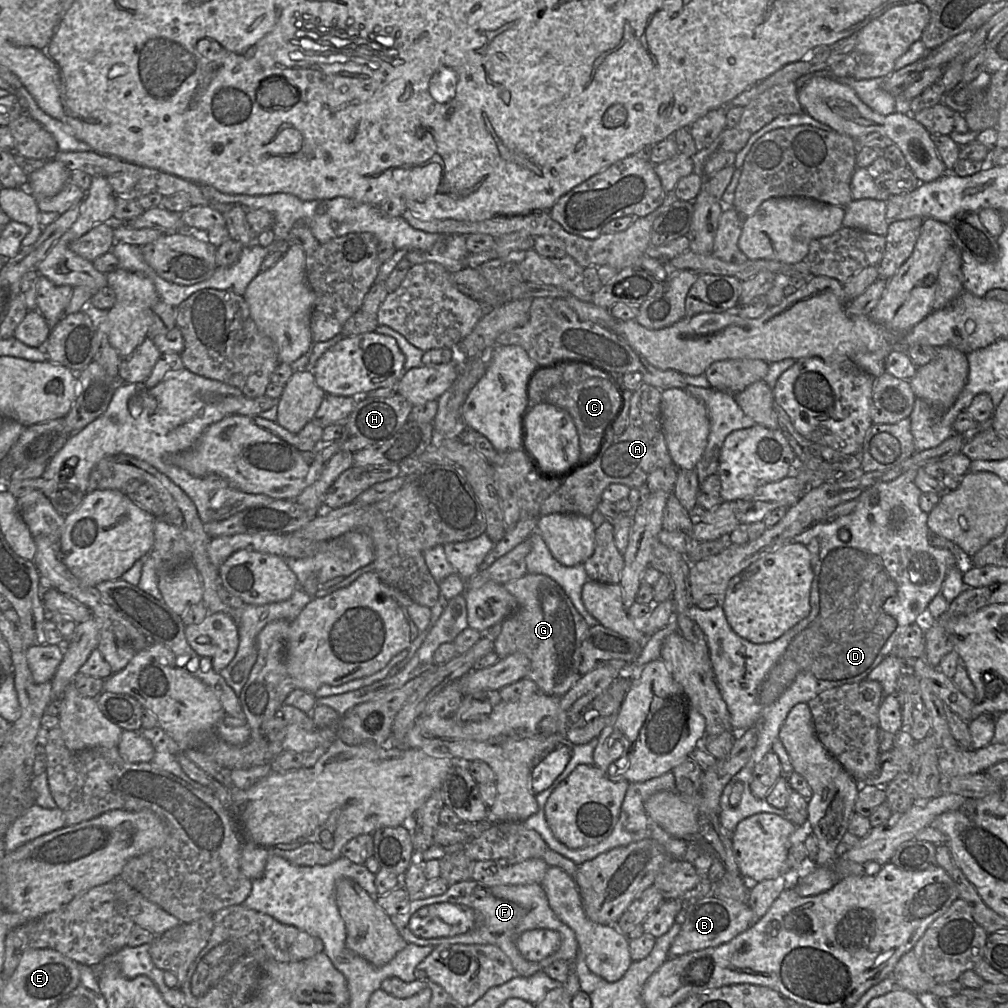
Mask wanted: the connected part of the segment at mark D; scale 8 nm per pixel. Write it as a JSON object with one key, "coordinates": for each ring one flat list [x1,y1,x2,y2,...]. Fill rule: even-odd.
{"coordinates":[[911,468,892,481,880,482,868,487,858,496,858,498,856,498,857,505,850,514,839,517,832,522,817,522,809,528,807,528,806,530,804,530,802,533,794,537,793,541,803,544,811,554,813,581,810,592,810,613,806,618,801,620,799,623,797,623,794,627,789,629,775,641,769,643,755,644,740,637,730,627,726,619,722,605,717,605,716,607,707,610,700,609,697,605,693,605,688,609,689,618,698,624,698,626,701,628,705,635,710,662,714,670,715,680,718,685,721,697,726,703,727,709,730,714,732,731,735,734,738,734,743,731,746,731,751,727,755,727,757,729,757,741,750,758,748,759,747,763,740,769,740,771,738,771,725,785,720,796,720,808,718,812,718,818,721,826,724,829,726,829,727,832,731,833,741,820,757,813,765,812,775,814,778,816,785,816,785,812,783,809,775,808,769,805,765,799,755,798,750,791,750,782,752,780,752,773,755,764,759,762,762,759,762,757,769,751,774,752,779,758,783,775,789,775,793,771,793,767,790,762,789,756,784,746,778,739,780,727,783,724,787,714,792,709,792,707,800,702,807,703,821,692,828,690,830,688,834,688,844,684,860,682,866,678,869,680,877,681,881,684,883,689,883,699,888,695,896,695,898,691,898,679,905,671,904,660,892,654,895,641,898,638,899,634,902,633,908,625,914,624,918,617,923,617,925,615,930,601,936,595,938,595,939,593,943,595,949,604,964,590,965,585,962,581,963,575,956,566,957,561,952,552,947,548,931,546,927,540,928,534,930,532,927,526,928,514,923,512,919,507,919,498,922,492,914,483,918,469,920,468],[897,506,901,506,906,510,907,520,903,527,901,527,897,531,894,531,889,527,888,518,891,510],[841,529,846,529,850,533,850,538,846,542,840,540,838,536,838,533],[916,571,919,571,920,577,927,577,927,574,932,574,933,571,936,571,936,578,932,582,920,582,917,580,919,575,918,573,916,573],[738,781,743,784,743,792,741,793,739,803,736,806,731,806,731,804,729,803,729,795,732,791,734,784]]}

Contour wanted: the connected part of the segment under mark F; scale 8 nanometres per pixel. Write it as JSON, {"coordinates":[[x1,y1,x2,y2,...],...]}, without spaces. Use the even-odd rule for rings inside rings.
{"coordinates":[[468,880,464,882,458,882,448,887,447,891,440,895,431,898,413,898,407,908,407,910,399,915,391,917,391,921,397,929,400,936,404,939,407,944,413,944,419,947,438,947,441,945,455,945,455,944,463,944,463,945,494,945,500,948,510,959,513,969,515,971,515,975,521,977,529,977,538,972,543,972,543,970,558,960,563,960,572,965,572,970,575,971,573,967,573,963,578,955,578,943,576,936,572,929,570,929,567,925,565,925,553,912,550,908,545,891,543,890,540,884,527,884,527,885,503,885,503,886,486,886,482,883],[440,903,451,903,462,905,470,908,475,915,476,925,470,930,457,934,451,937,434,937,431,939,419,939,412,934,409,929,409,921,411,916,420,910,423,907,440,904],[534,929,549,929,556,931,560,936,560,946,557,951,555,951,550,956,537,961,531,962,527,961,522,957,520,952,517,949,516,941,518,937,525,931,534,930]]}

